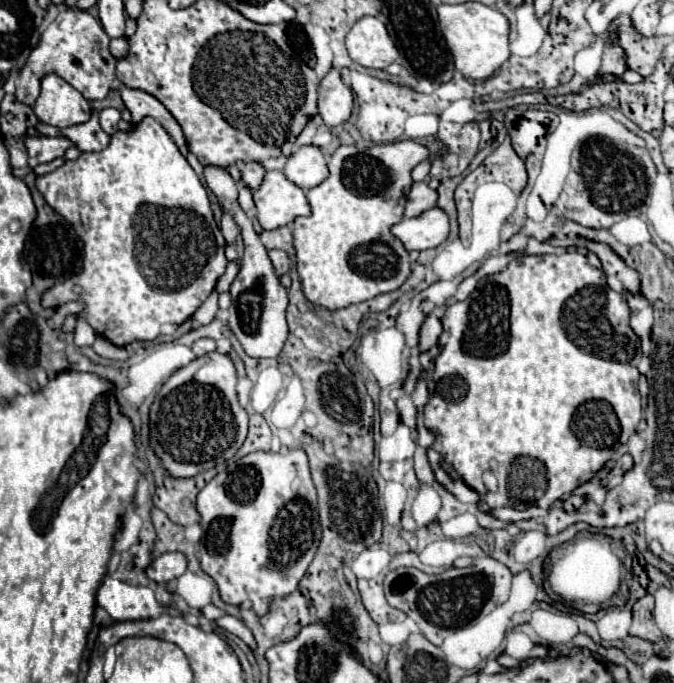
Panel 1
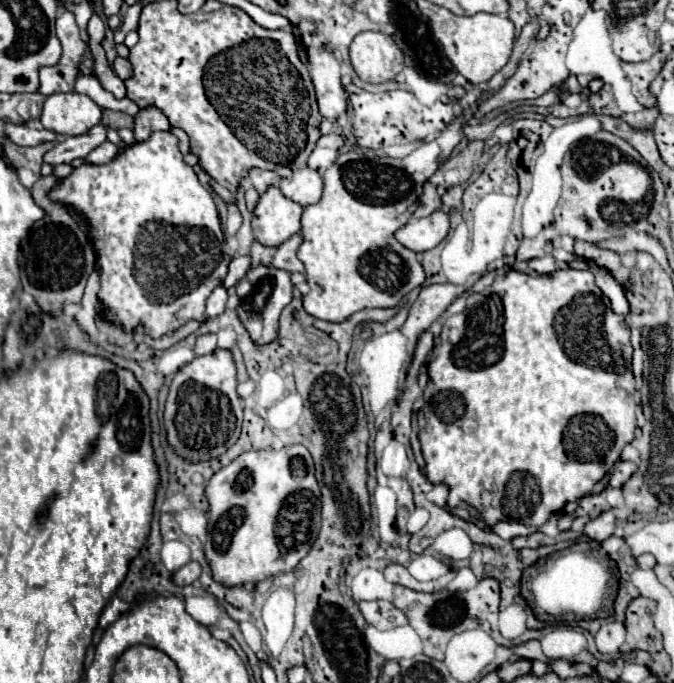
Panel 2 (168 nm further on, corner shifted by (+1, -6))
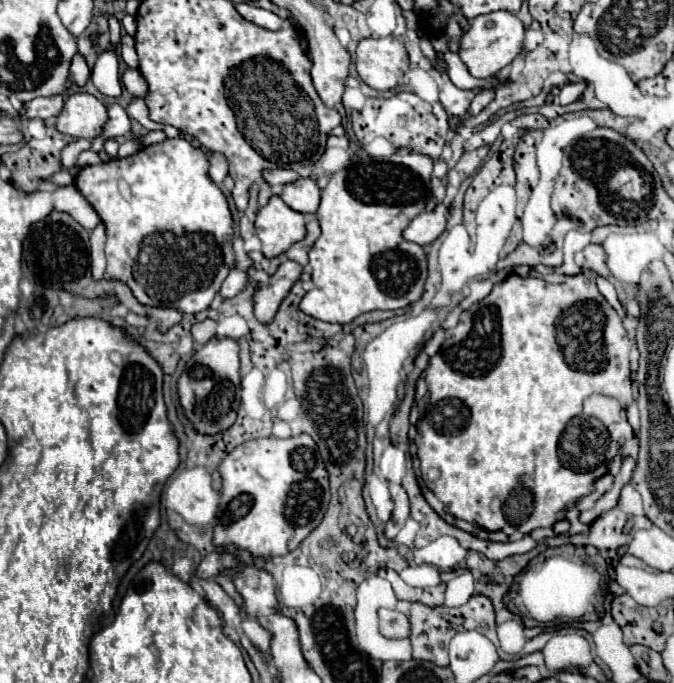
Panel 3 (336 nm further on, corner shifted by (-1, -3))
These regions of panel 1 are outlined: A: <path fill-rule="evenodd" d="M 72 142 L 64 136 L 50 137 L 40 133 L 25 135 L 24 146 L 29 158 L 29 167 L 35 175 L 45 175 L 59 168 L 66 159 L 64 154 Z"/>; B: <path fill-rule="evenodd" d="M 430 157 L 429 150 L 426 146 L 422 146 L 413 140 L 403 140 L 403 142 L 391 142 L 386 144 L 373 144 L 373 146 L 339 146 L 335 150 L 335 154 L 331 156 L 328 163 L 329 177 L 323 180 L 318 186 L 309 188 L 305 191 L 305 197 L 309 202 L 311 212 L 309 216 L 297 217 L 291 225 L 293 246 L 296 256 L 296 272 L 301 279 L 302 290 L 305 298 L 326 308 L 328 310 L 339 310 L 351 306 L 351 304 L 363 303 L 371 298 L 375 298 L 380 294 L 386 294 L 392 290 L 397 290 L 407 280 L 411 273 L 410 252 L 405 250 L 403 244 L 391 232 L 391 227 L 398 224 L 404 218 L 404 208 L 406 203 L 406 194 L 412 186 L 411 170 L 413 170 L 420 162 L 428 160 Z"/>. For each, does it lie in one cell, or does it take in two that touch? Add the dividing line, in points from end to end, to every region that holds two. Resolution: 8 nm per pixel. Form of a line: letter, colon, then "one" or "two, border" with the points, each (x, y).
A: two, border (63, 157), (60, 156), (51, 161), (41, 162), (32, 169)
B: one

